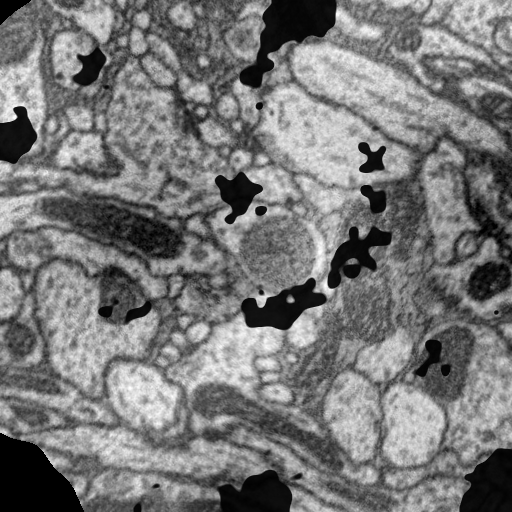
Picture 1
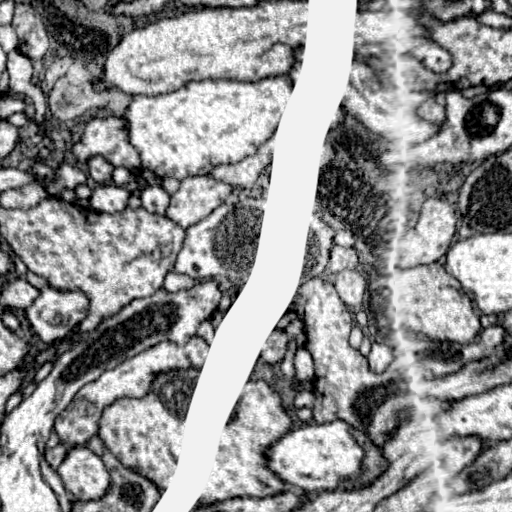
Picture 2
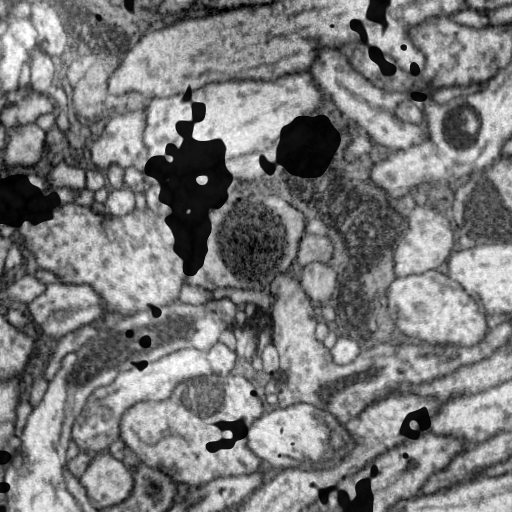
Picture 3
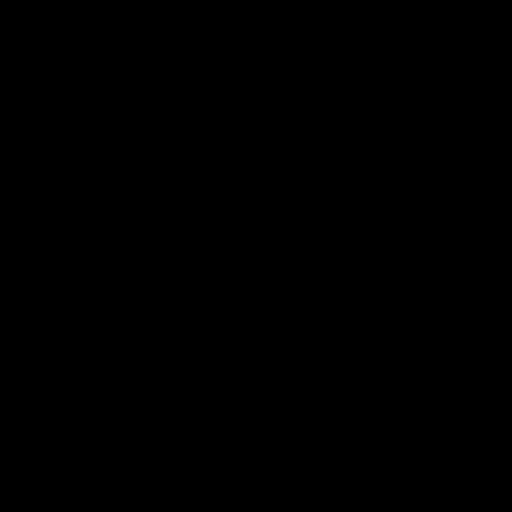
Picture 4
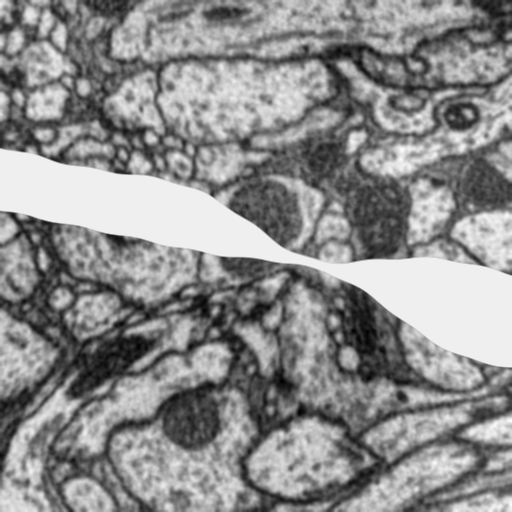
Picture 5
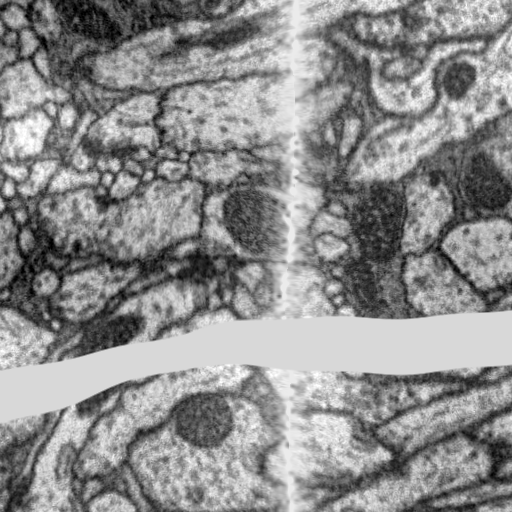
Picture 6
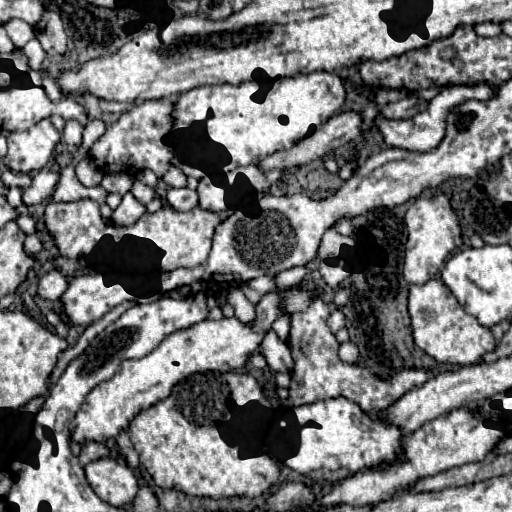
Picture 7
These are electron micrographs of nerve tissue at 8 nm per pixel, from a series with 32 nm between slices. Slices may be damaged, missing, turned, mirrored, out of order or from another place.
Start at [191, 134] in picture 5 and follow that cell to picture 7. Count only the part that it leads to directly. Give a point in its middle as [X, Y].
[215, 129]

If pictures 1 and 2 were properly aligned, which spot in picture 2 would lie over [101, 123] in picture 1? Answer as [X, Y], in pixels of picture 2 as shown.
[33, 280]

